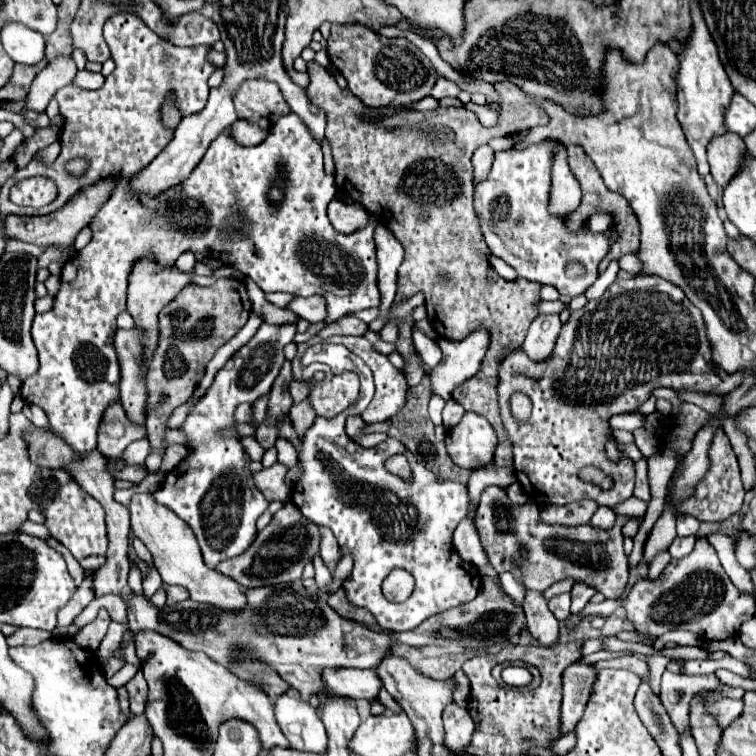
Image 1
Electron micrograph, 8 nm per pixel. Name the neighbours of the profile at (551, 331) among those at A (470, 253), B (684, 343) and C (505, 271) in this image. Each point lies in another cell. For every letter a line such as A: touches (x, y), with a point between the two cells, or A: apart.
A: touches (528, 329)
B: touches (554, 345)
C: apart

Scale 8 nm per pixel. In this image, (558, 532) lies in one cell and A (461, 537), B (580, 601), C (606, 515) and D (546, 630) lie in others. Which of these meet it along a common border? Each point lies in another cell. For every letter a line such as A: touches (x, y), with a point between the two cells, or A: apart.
A: touches (482, 546)
B: touches (587, 585)
C: touches (603, 529)
D: touches (532, 589)

